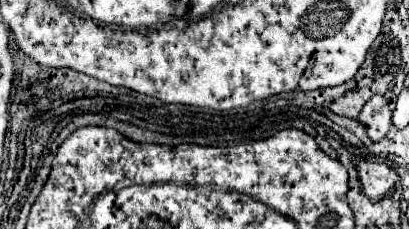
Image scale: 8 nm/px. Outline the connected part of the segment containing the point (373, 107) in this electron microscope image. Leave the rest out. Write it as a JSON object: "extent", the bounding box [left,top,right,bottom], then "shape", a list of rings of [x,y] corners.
{"extent":[359,94,391,142],"shape":[[[375,94],[373,98],[369,98],[359,114],[359,122],[367,126],[367,134],[373,142],[381,140],[391,128],[391,110],[385,96]]]}

